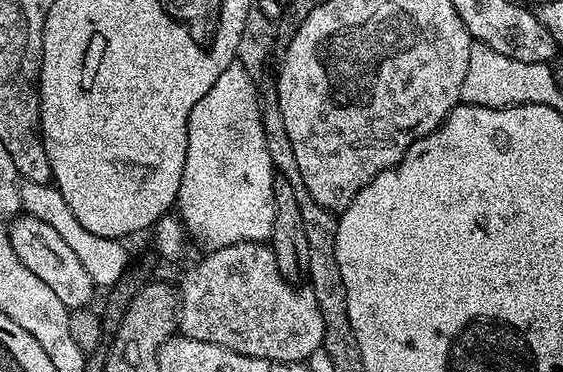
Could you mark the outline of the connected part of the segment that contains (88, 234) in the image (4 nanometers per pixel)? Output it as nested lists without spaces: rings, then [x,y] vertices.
[[[26,180],[20,182],[20,208],[27,216],[34,219],[42,219],[42,223],[47,223],[49,227],[54,227],[58,235],[62,235],[62,240],[78,255],[78,263],[86,267],[86,272],[97,287],[111,287],[122,279],[122,275],[128,269],[130,256],[123,249],[121,242],[114,237],[103,237],[94,235],[94,231],[86,231],[78,219],[66,207],[66,199],[62,199],[62,191],[58,191],[52,183],[30,183]]]

